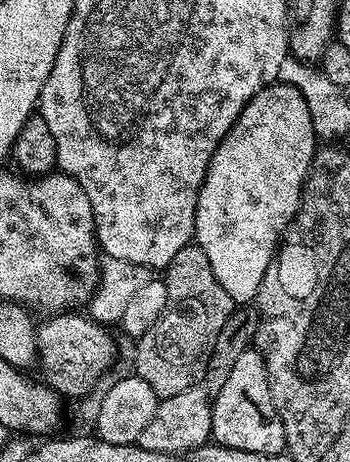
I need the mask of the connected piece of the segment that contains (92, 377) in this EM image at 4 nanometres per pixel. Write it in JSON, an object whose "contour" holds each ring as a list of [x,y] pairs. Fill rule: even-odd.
{"contour":[[[55,313],[47,319],[37,331],[39,340],[39,355],[41,356],[41,367],[48,371],[46,382],[60,396],[79,395],[83,397],[88,394],[87,391],[111,366],[115,363],[115,339],[110,335],[108,328],[104,324],[95,322],[94,319],[83,313]]]}

